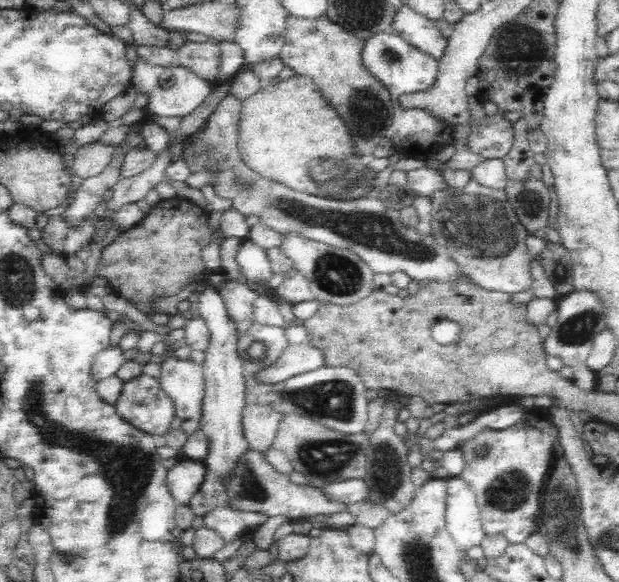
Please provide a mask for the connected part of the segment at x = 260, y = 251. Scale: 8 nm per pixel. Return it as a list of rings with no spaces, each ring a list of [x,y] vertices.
[[[243,240],[237,252],[236,260],[240,267],[239,276],[248,283],[266,283],[273,275],[271,262],[268,260],[264,248],[252,241]]]

